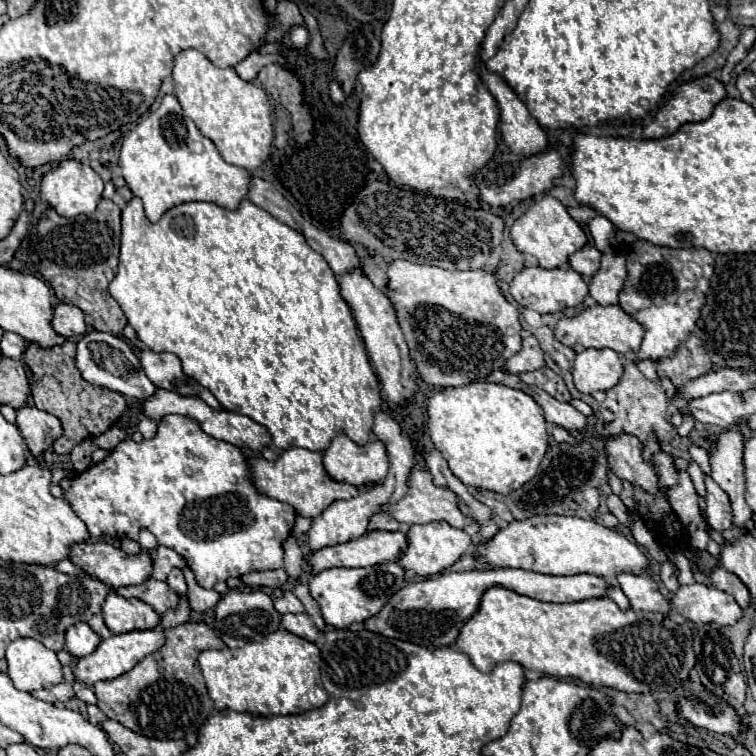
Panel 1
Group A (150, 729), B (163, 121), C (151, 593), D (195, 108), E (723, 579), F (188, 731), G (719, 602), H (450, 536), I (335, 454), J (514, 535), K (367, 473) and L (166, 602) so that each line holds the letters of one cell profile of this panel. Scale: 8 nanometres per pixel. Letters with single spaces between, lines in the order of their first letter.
A F
B
C L
D
E
G
H
I K
J

